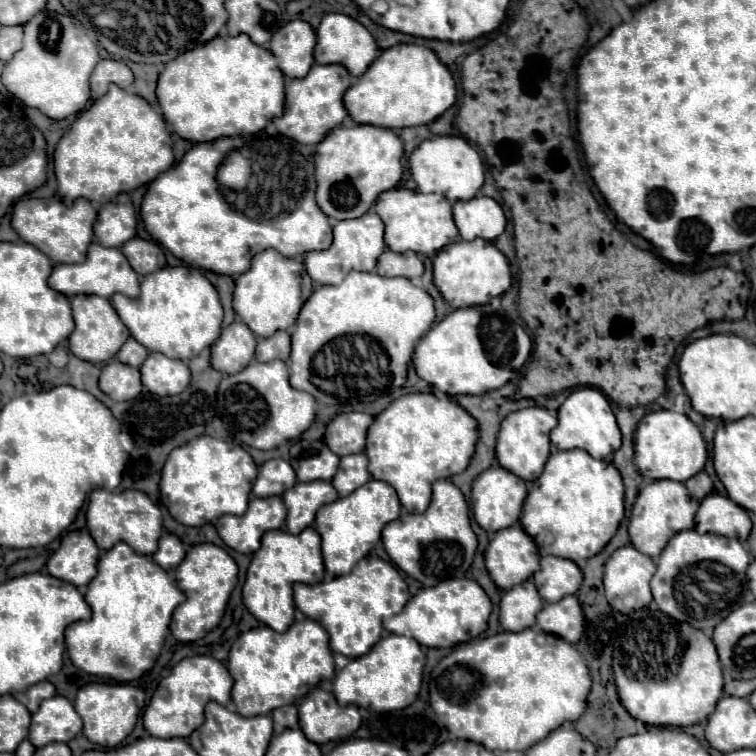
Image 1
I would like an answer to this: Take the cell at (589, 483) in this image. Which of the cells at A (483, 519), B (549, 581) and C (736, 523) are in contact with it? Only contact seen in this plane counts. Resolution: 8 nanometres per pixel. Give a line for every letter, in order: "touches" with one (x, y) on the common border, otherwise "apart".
A: touches (522, 504)
B: touches (563, 557)
C: apart

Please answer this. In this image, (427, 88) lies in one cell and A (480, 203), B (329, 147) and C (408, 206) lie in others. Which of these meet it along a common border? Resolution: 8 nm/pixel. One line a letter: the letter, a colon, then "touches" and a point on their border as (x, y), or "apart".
A: apart
B: touches (374, 125)
C: apart

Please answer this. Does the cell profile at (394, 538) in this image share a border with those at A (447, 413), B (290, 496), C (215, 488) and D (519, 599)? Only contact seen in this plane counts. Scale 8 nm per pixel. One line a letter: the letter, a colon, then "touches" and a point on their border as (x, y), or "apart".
A: touches (430, 496)
B: apart
C: apart
D: apart

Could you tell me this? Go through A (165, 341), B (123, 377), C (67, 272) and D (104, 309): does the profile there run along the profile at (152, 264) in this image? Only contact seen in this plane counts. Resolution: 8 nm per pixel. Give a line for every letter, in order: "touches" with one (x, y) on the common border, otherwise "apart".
A: touches (154, 272)
B: apart
C: touches (129, 263)
D: apart

